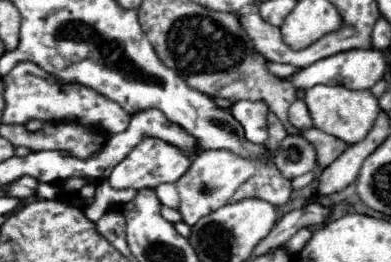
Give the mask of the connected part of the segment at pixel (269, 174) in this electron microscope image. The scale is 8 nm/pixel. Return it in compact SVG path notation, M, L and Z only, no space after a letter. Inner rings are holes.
M199 150L191 168L175 182L175 186L181 198L179 212L183 216L183 222L189 226L197 224L197 220L207 216L209 212L243 198L261 198L271 202L273 206L281 206L293 192L291 182L271 164L239 158L229 150Z

